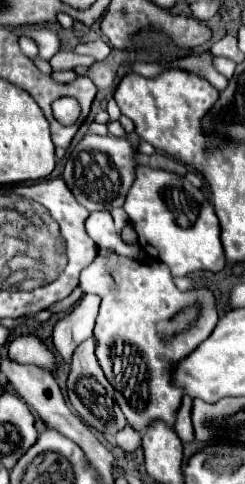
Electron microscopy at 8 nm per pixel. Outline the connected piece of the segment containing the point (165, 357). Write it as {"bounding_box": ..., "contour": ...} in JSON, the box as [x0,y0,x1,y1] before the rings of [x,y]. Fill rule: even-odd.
{"bounding_box":[80,253,218,433],"contour":[[[98,253],[94,263],[80,275],[82,293],[96,293],[102,297],[100,313],[94,327],[96,357],[106,379],[116,389],[116,401],[128,419],[128,425],[142,433],[150,423],[164,421],[174,427],[180,409],[182,391],[170,385],[174,365],[194,351],[214,329],[218,321],[214,295],[208,287],[180,291],[166,263],[142,263],[116,253]],[[186,307],[198,307],[188,329],[164,339],[162,323],[174,319]]]}

